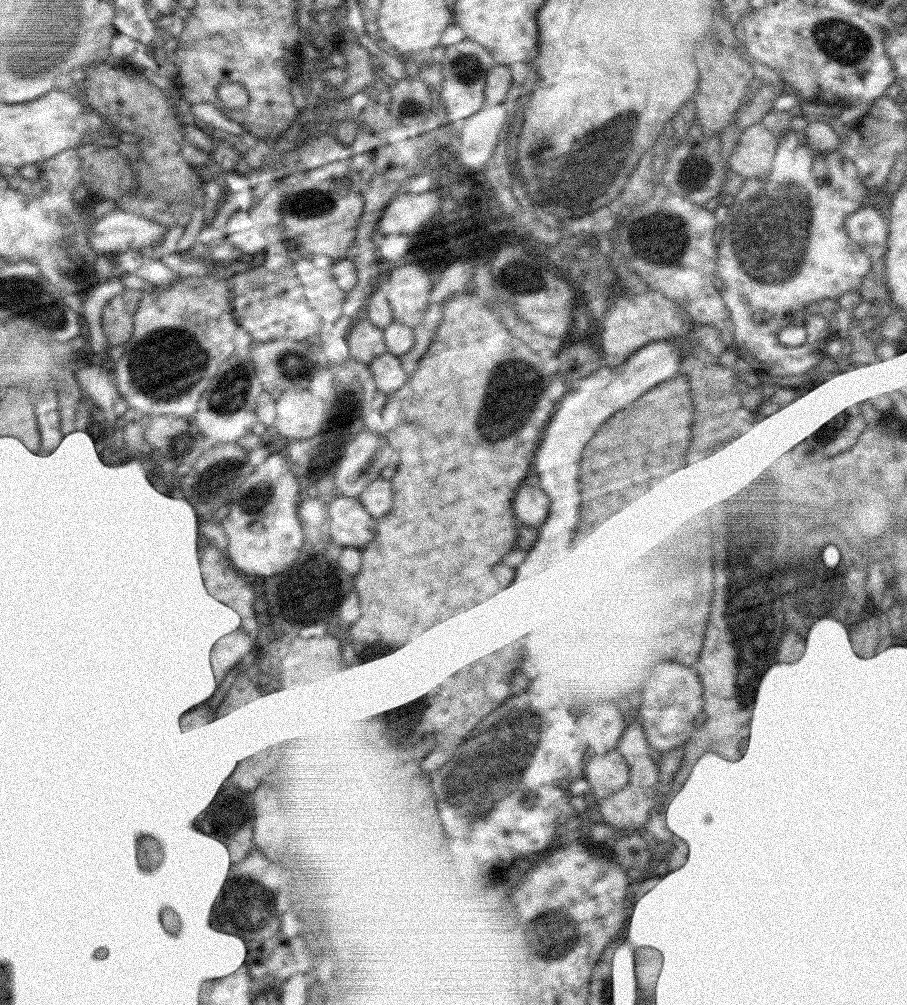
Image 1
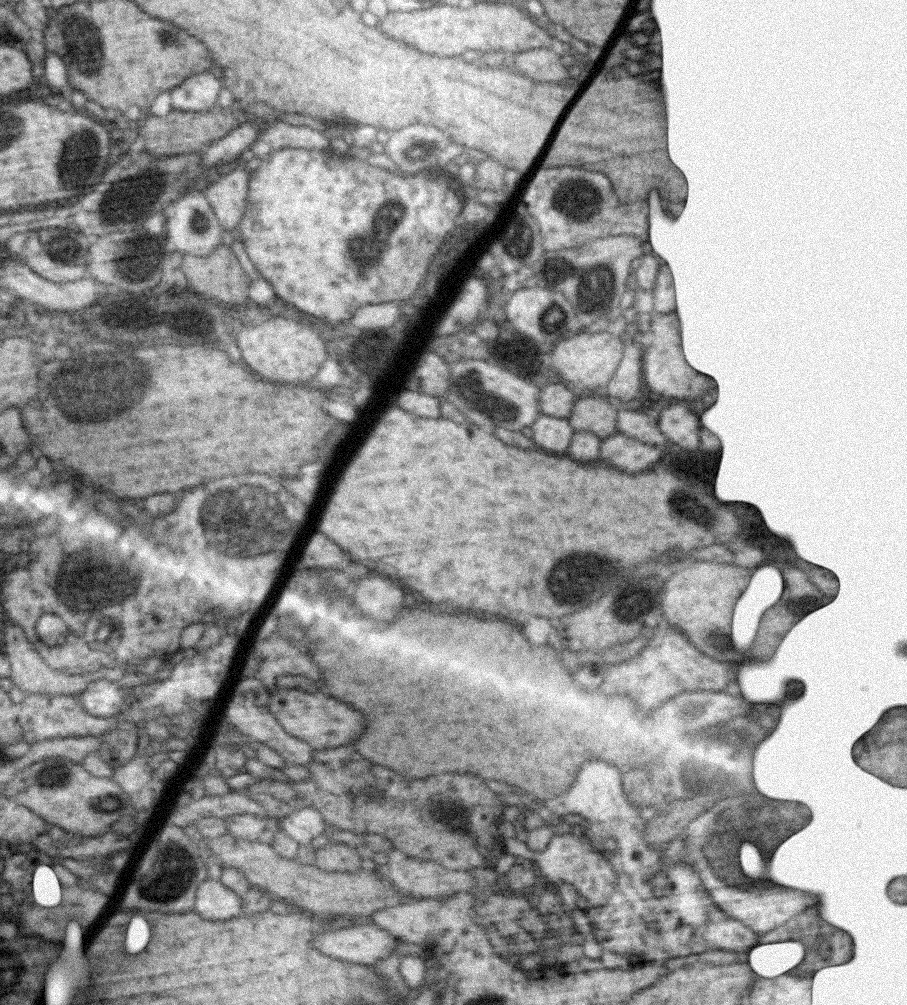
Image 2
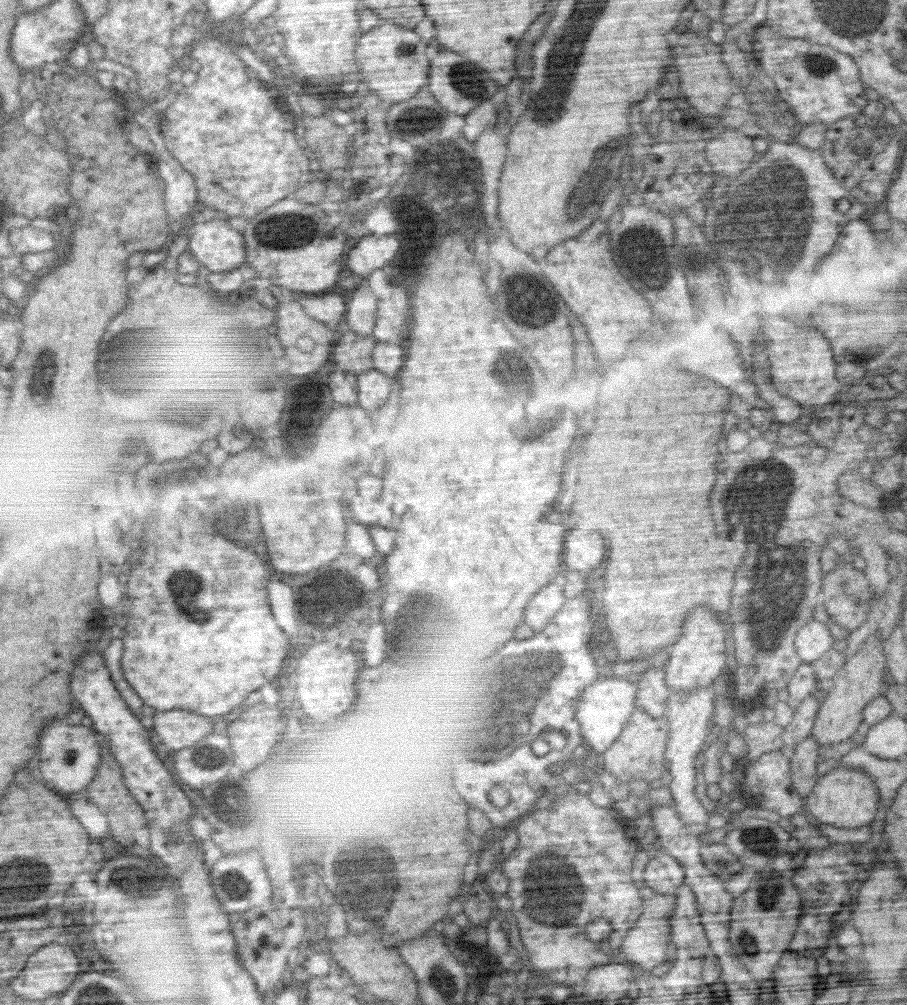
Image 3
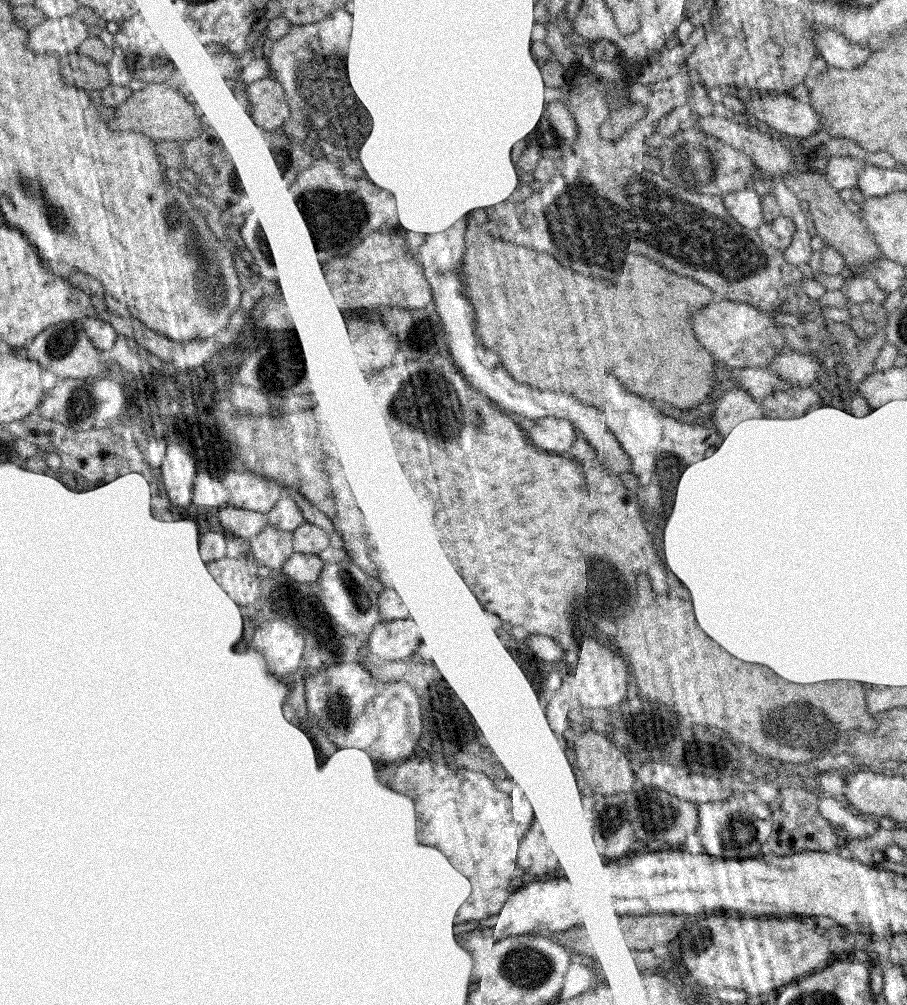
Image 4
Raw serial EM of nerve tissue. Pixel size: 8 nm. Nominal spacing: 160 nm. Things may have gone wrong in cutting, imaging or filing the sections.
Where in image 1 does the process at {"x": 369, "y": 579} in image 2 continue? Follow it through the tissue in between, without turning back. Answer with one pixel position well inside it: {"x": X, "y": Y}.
{"x": 532, "y": 505}

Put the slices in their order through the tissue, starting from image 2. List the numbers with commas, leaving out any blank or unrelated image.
2, 3, 4, 1

